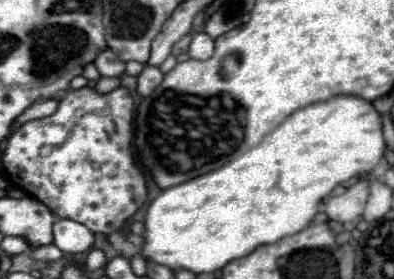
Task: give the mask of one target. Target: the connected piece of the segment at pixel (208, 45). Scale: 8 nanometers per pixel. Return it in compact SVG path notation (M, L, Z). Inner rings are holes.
M195 32L189 46L189 56L195 60L207 60L213 54L213 48L215 48L213 44L215 42L211 36L207 36L205 32Z

